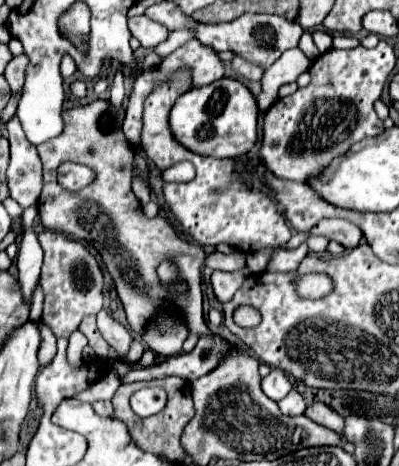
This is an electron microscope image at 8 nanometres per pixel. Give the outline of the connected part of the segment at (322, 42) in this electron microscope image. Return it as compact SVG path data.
M314 31L312 37L314 37L314 43L316 43L320 53L326 53L326 51L332 49L332 35L330 33L326 33L326 31Z

